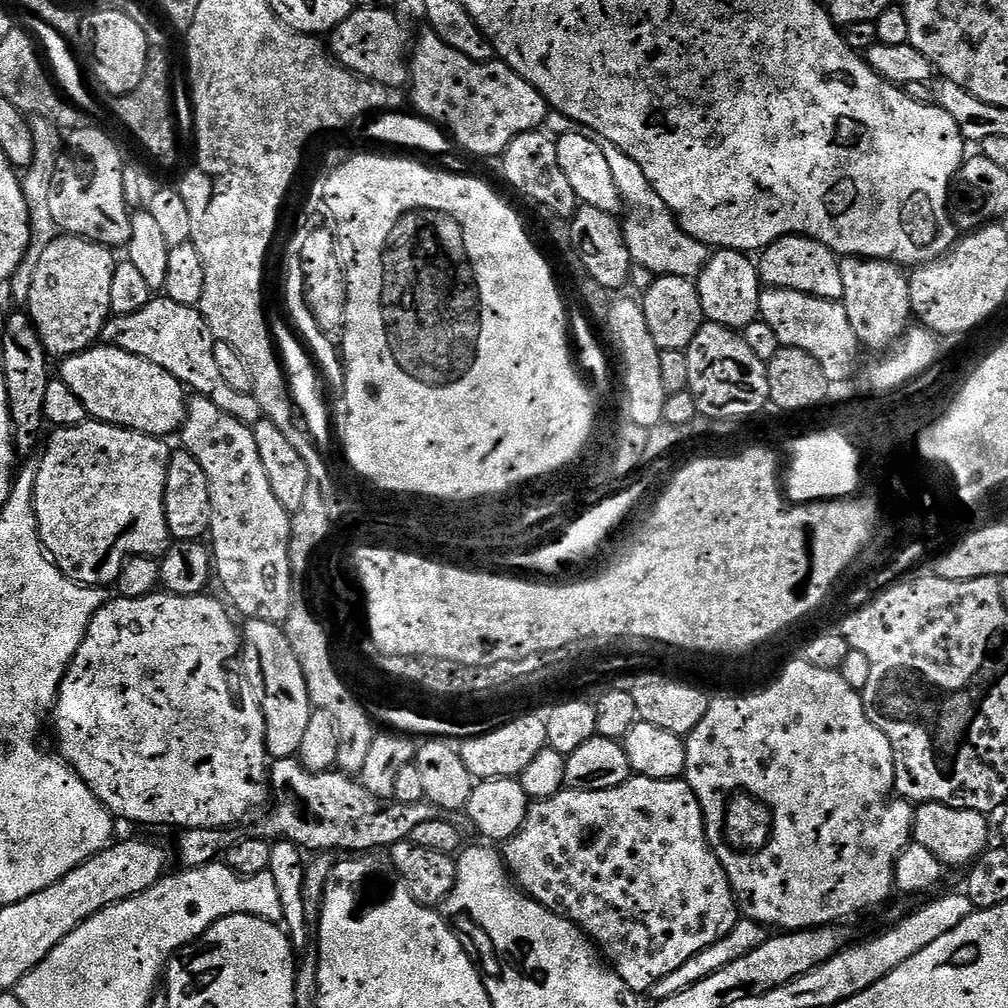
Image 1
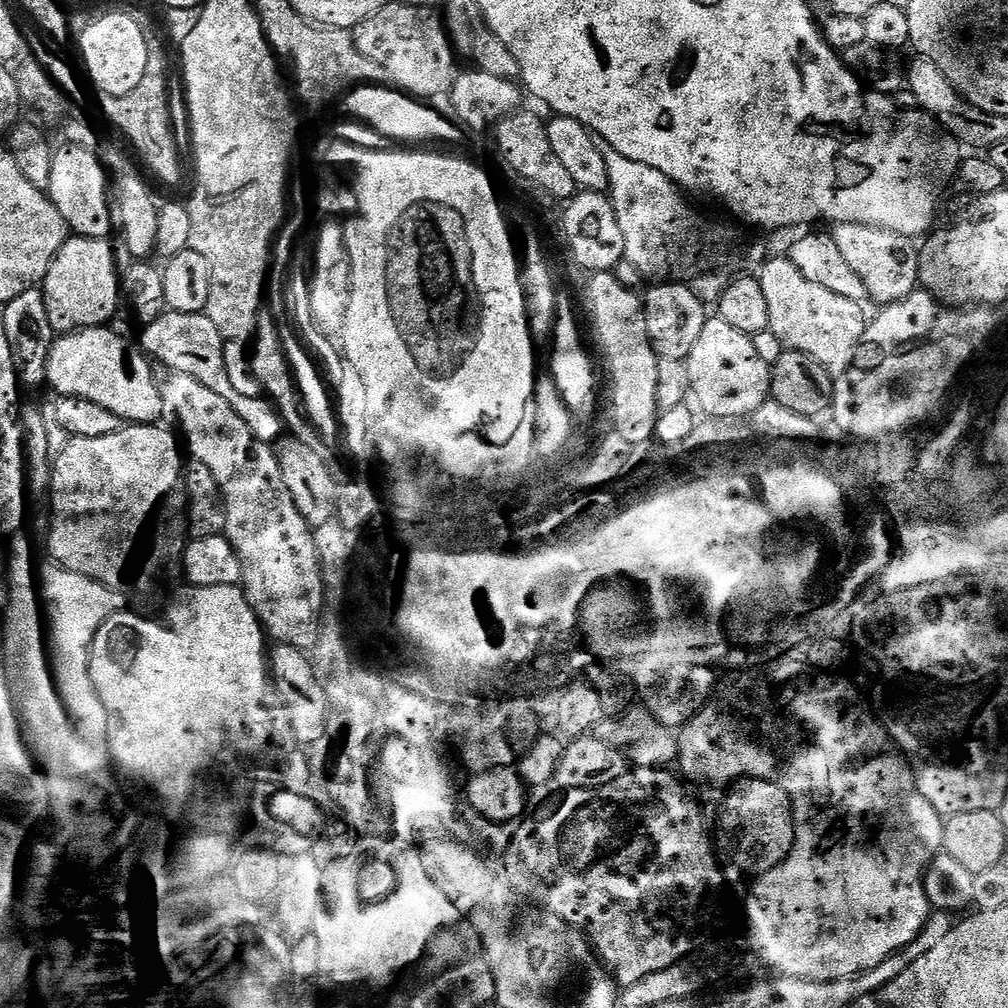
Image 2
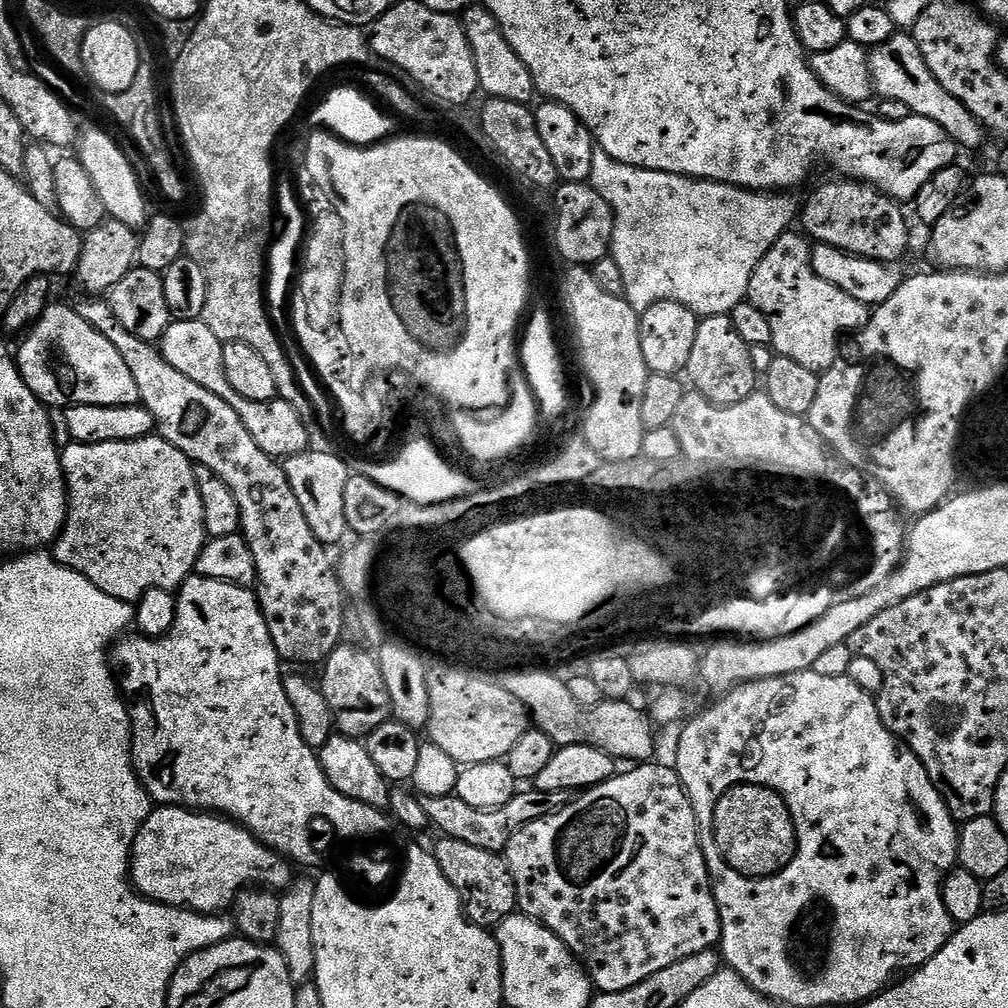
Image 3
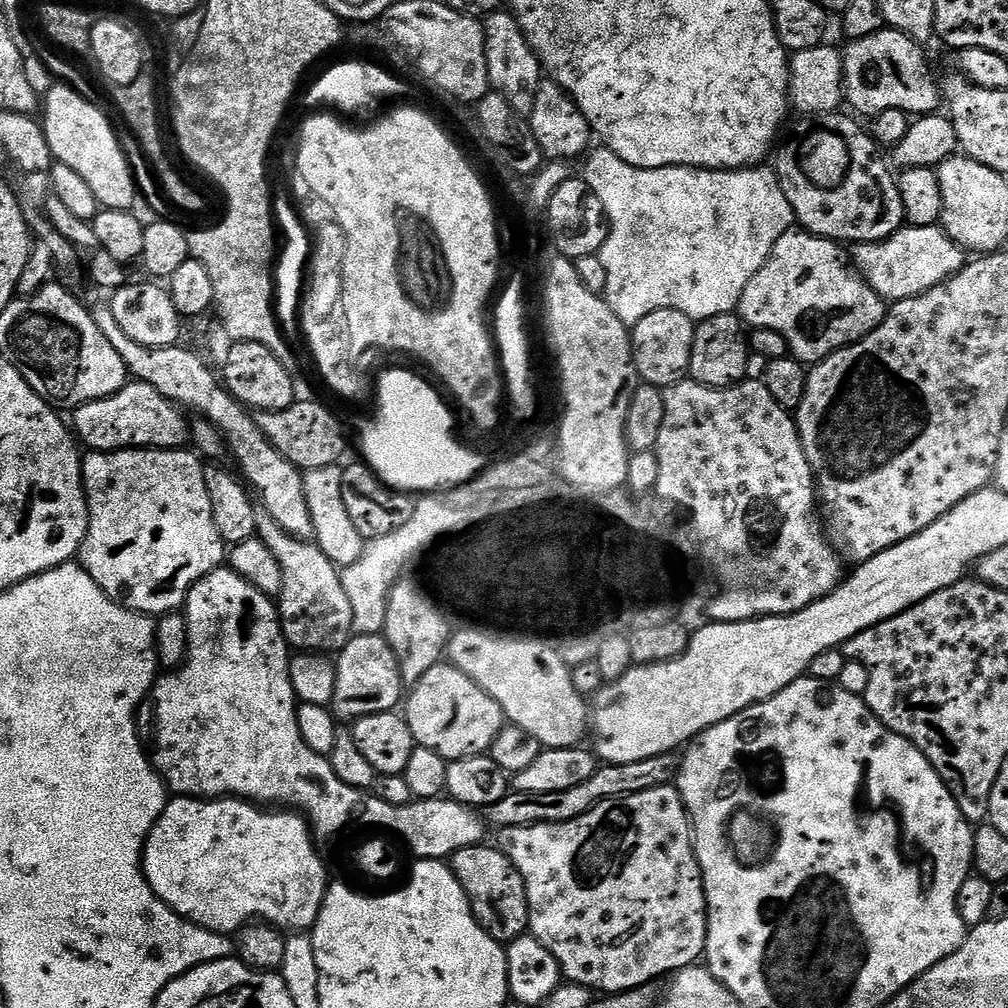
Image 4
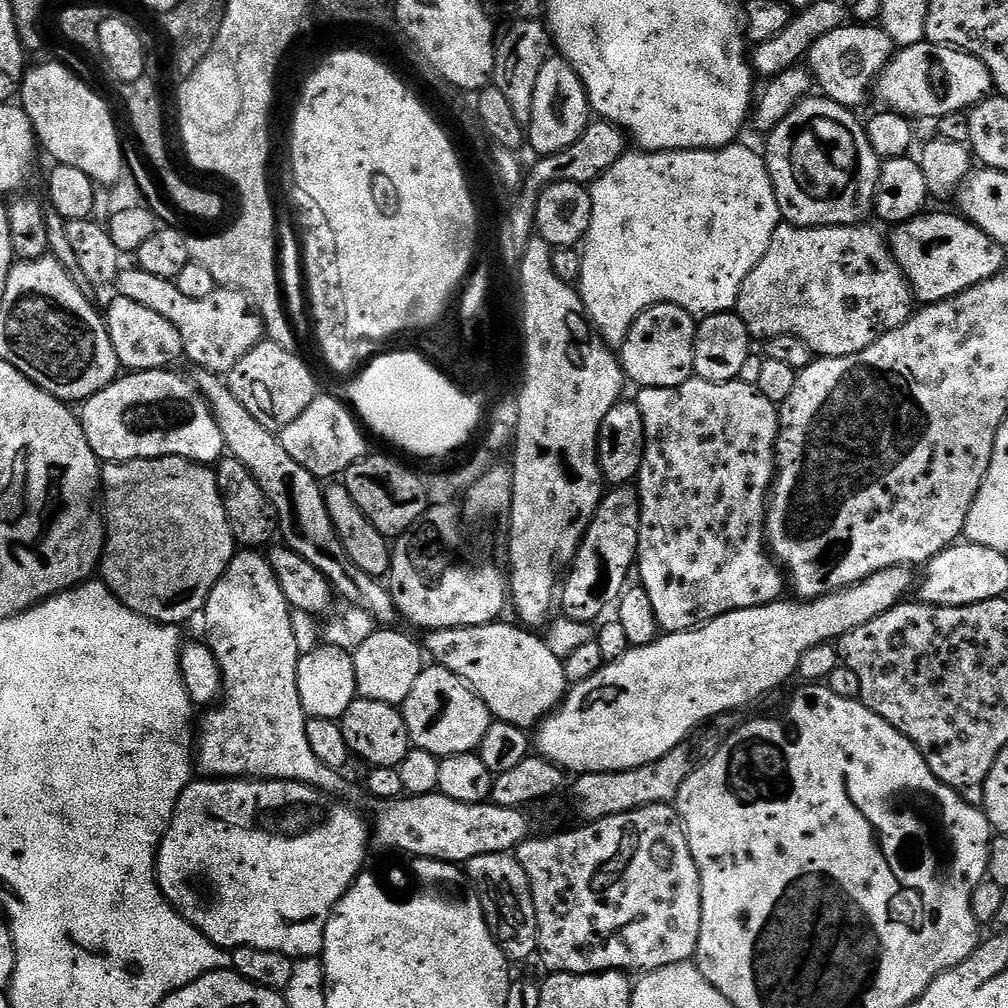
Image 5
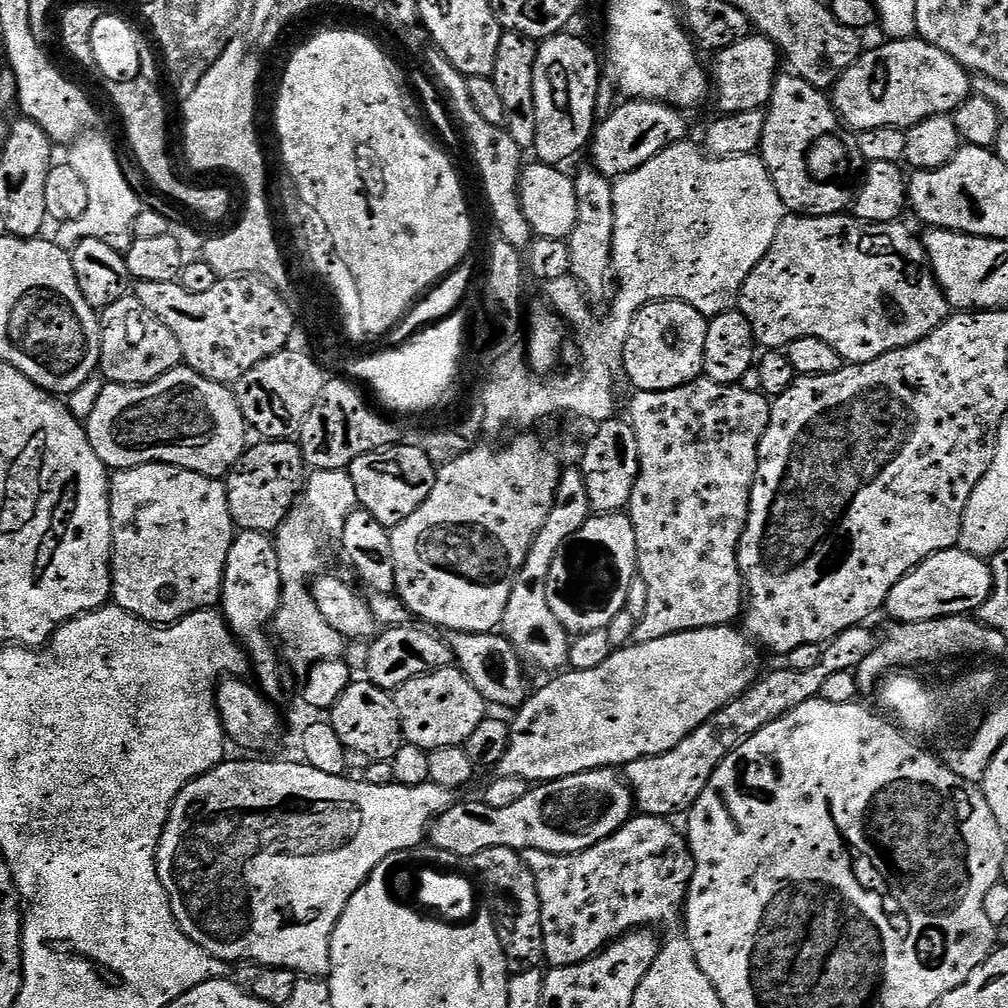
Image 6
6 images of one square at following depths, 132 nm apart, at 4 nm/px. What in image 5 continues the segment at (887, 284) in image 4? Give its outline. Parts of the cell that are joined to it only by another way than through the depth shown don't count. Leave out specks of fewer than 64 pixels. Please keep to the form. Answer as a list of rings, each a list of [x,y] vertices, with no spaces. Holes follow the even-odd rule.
[[[932,212],[915,216],[905,224],[897,224],[891,229],[890,251],[896,264],[904,272],[912,288],[913,297],[921,305],[937,304],[943,300],[953,300],[958,294],[986,282],[998,275],[1006,266],[1005,245],[987,236],[977,224],[972,224],[963,216],[952,212]]]

